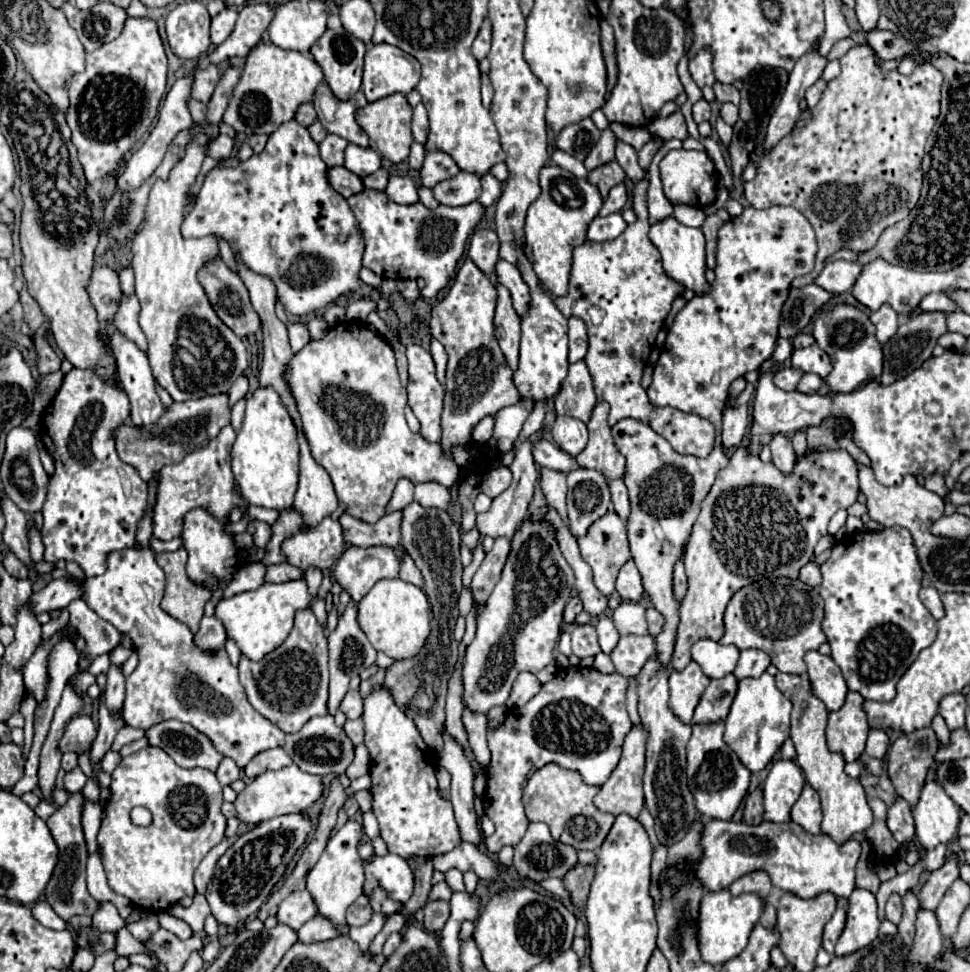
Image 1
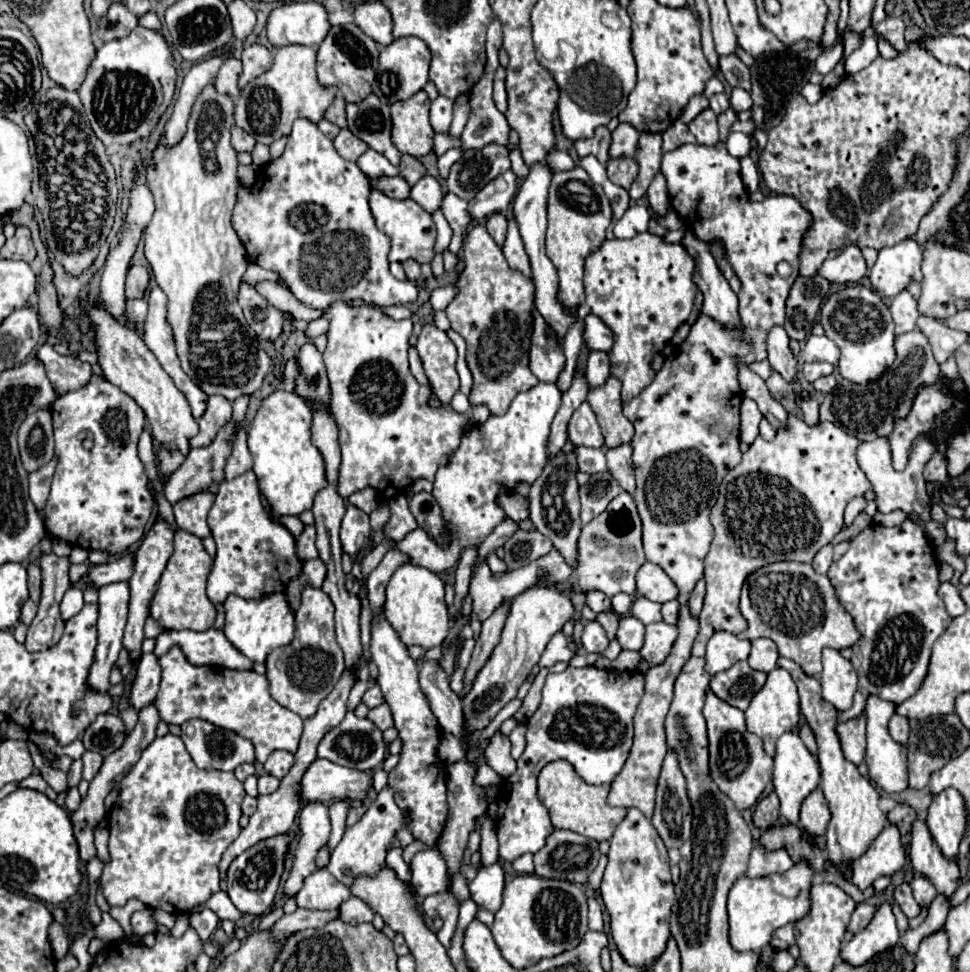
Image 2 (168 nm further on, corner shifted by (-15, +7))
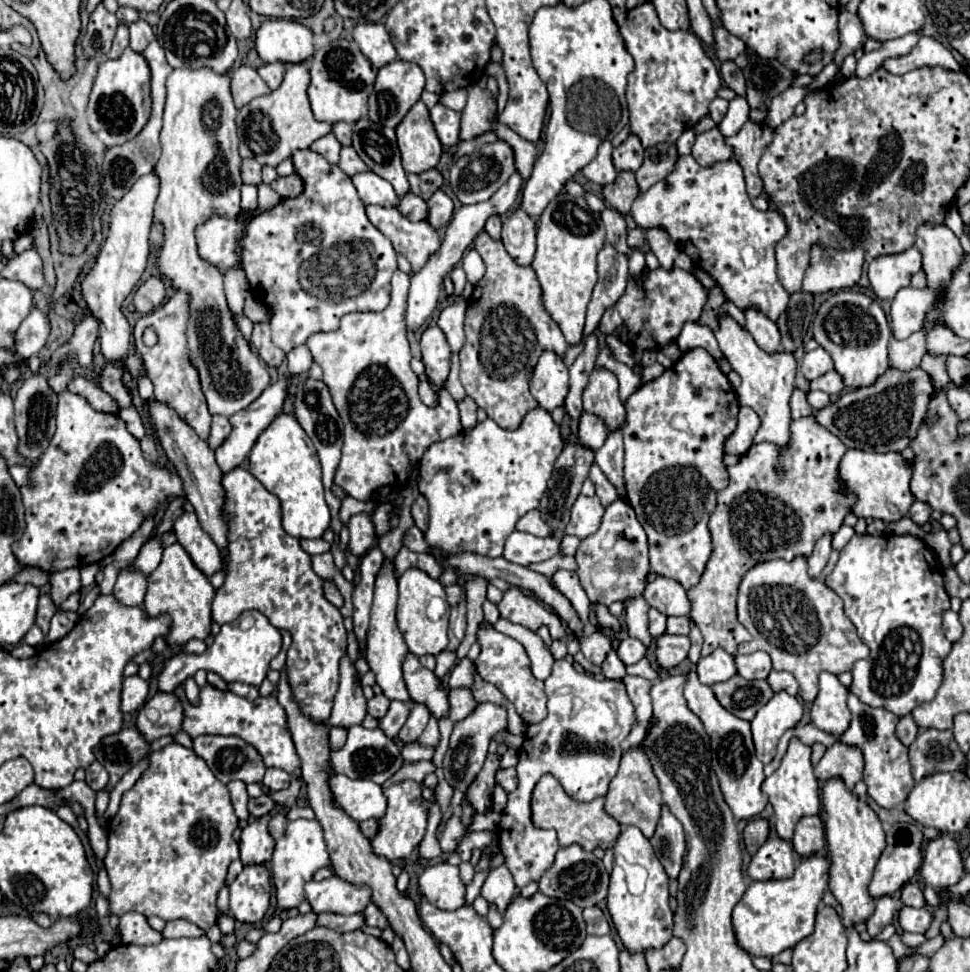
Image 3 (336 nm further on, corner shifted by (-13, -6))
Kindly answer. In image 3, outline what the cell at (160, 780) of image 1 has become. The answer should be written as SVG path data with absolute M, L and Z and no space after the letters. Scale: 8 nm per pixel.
M179 743L167 745L159 751L153 751L149 757L149 767L141 773L141 777L137 779L137 783L123 793L121 797L121 805L119 811L113 819L109 819L107 823L107 833L109 833L109 851L105 857L105 867L109 871L109 879L111 879L111 893L109 893L109 903L111 903L111 913L115 915L125 915L127 911L137 911L145 917L157 915L163 921L173 921L173 919L187 919L195 925L199 925L201 929L209 929L217 923L217 893L219 889L225 885L225 877L227 877L227 869L229 863L235 861L239 857L239 845L233 841L233 831L237 829L239 819L235 817L231 799L229 799L229 791L227 785L223 785L213 773L211 769L205 765L205 761L201 761L201 757L197 757L193 753L193 749L187 749Z

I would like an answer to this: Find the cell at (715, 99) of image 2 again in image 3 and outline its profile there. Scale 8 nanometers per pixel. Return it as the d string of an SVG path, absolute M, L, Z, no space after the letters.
M715 97L715 99L711 101L711 105L709 105L709 115L711 115L711 119L713 119L715 123L721 123L721 119L723 119L725 113L727 113L727 107L729 107L729 103L727 103L725 99Z

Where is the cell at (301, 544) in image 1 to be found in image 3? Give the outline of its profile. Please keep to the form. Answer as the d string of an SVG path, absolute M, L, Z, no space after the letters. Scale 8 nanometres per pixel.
M359 513L349 519L349 551L355 557L363 557L377 541L375 525L369 513Z

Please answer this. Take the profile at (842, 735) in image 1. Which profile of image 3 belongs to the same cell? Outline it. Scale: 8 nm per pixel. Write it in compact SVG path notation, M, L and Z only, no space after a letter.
M835 743L827 749L825 757L815 765L815 775L819 781L841 779L849 791L863 777L863 757L859 749L853 749L845 743Z

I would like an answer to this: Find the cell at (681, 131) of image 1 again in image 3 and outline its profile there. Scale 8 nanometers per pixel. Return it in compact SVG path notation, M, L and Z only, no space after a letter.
M715 127L707 133L701 133L693 145L693 157L699 165L715 165L719 161L729 161L733 159L733 147L725 143L725 137L721 131Z

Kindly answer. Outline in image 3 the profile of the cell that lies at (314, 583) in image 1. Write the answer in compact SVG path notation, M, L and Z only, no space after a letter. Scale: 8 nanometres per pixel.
M347 655L341 659L341 681L339 691L335 695L333 713L329 717L329 725L349 729L353 725L361 725L367 715L367 699L361 691L355 667L349 663Z

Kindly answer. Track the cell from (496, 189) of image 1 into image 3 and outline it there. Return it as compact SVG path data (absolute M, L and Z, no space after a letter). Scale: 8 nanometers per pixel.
M513 173L509 177L509 181L489 199L489 201L483 201L483 203L475 203L475 205L463 205L461 209L455 211L453 215L453 221L447 225L447 231L445 231L445 239L439 247L437 253L433 253L429 257L429 261L425 263L425 267L417 273L413 273L411 277L411 285L409 285L409 295L407 295L407 311L405 311L405 323L407 323L407 331L417 331L433 313L433 309L437 307L437 299L439 299L439 293L441 293L441 283L443 279L453 271L453 267L461 261L463 253L469 249L469 245L473 243L473 239L485 229L485 221L493 215L493 213L507 213L515 201L517 201L517 195L523 187L523 179L519 173Z

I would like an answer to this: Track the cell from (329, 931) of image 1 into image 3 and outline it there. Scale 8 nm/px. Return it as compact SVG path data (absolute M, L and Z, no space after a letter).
M369 905L369 907L363 911L363 915L365 915L365 921L367 921L369 927L379 927L379 929L389 927L387 917L381 913L381 909L379 909L377 905Z

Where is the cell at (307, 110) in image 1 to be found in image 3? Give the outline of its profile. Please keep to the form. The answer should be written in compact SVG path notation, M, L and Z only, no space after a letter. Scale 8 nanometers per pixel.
M337 123L337 125L333 125L333 133L335 133L335 137L339 139L341 145L351 145L351 135L353 135L353 131L351 131L349 125Z

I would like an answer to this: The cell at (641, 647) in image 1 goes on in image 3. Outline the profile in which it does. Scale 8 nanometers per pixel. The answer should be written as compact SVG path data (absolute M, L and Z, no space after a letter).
M661 635L655 645L655 663L659 669L671 669L687 659L691 641L685 635Z

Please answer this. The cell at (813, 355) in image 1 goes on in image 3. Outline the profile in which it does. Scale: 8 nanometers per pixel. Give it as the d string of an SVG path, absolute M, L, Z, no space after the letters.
M817 347L815 351L809 351L809 353L803 357L801 367L799 367L799 371L803 373L803 377L805 377L807 381L817 379L817 377L825 375L825 373L831 371L831 369L833 369L831 355L829 355L825 349L821 349L821 347Z

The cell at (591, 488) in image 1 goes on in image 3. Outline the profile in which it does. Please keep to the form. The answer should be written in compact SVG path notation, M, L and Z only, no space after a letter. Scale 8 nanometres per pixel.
M579 495L571 509L569 525L565 525L565 535L575 535L579 539L593 535L601 525L603 513L605 513L605 507L601 505L597 495L593 497Z

